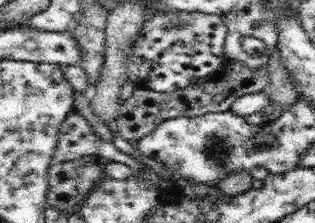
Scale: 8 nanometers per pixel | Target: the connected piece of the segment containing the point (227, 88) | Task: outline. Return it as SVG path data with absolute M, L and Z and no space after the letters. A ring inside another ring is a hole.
M234 61L225 62L216 73L175 91L156 92L136 86L132 96L121 104L113 127L120 132L122 139L135 145L144 136L149 136L155 126L162 124L164 120L179 116L200 116L207 112L226 112L234 100L244 94L262 91L264 86L268 86L268 82L270 79L265 67L250 69L240 61Z

